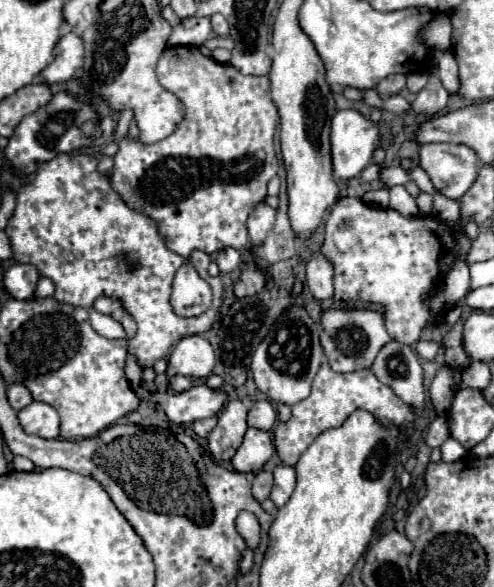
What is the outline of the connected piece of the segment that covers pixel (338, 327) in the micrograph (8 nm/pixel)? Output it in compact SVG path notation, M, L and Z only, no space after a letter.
M330 309L322 315L320 343L324 347L330 367L338 373L350 373L366 369L374 363L378 351L390 343L392 337L384 327L384 315L380 311L368 309Z

